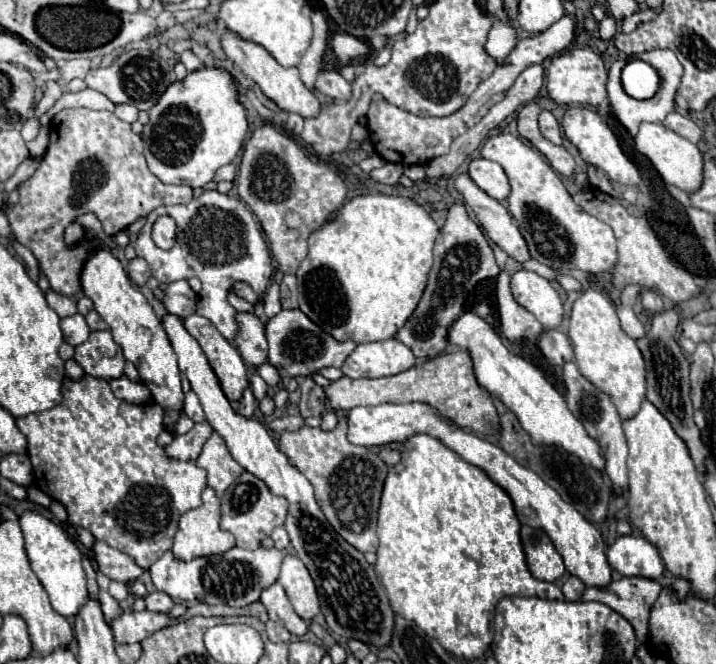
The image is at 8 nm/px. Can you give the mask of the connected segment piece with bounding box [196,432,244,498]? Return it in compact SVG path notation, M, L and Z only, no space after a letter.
M216 432L206 440L196 464L208 472L208 486L216 490L218 498L244 472L244 468L232 458L224 440Z

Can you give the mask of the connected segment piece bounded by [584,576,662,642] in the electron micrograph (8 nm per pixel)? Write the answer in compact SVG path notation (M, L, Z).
M626 576L608 584L606 588L588 588L584 592L584 600L598 600L616 610L632 624L636 638L644 642L648 636L648 614L660 590L662 584L658 580Z

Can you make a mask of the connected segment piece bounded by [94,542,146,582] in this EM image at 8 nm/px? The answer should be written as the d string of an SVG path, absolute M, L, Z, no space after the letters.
M96 542L94 544L94 552L96 552L96 560L100 570L110 578L110 580L118 580L118 582L132 582L138 580L146 570L142 570L132 556L110 548L104 542Z

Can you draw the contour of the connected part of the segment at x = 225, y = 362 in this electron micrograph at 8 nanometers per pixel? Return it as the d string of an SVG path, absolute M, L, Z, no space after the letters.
M200 314L188 316L184 326L208 356L208 362L220 378L220 386L228 400L240 400L244 388L248 386L248 368L238 350L218 332L212 322L208 322L208 318Z

